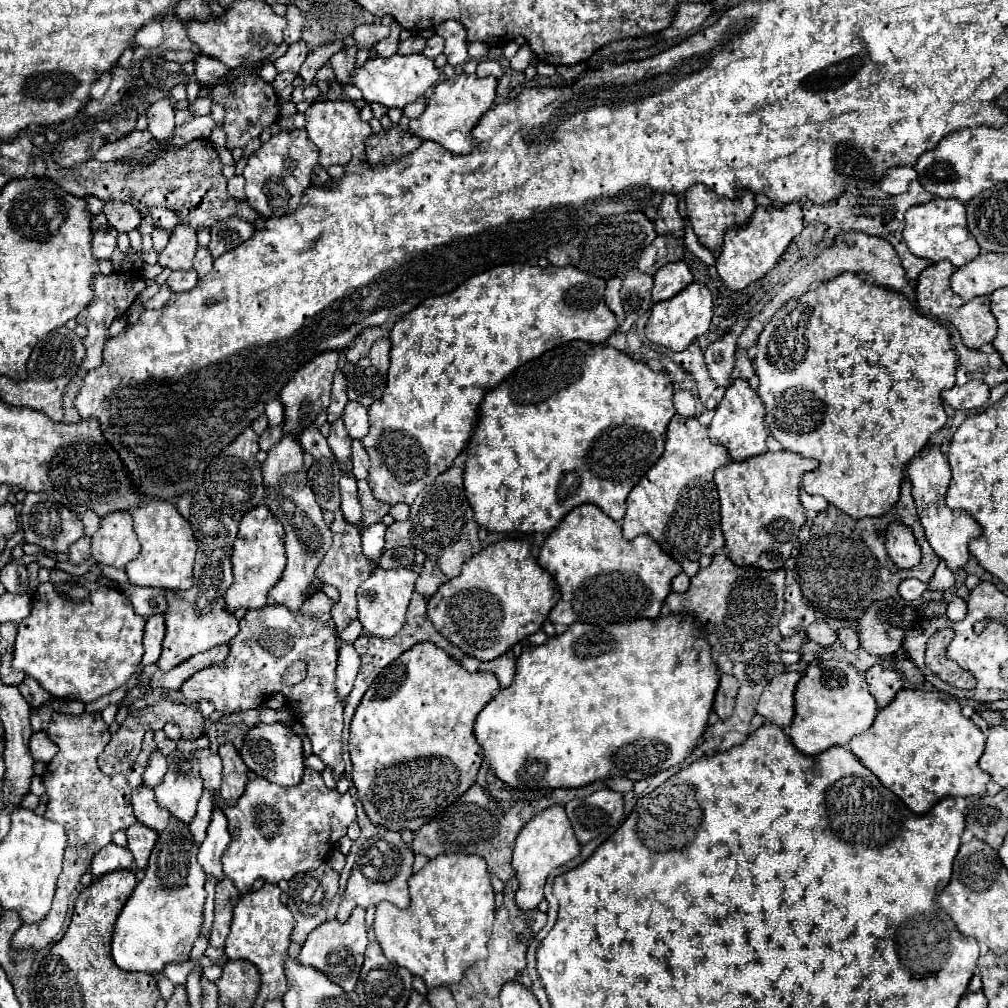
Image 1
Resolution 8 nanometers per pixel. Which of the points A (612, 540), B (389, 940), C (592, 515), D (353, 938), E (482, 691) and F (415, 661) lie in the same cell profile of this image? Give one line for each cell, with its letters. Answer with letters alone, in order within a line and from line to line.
A C
B
D
E F

